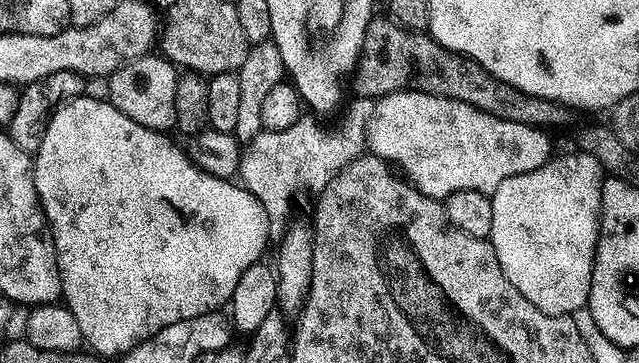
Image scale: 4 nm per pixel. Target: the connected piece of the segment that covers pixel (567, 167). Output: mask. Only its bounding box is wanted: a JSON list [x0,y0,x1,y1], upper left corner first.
[489,150,607,316]

